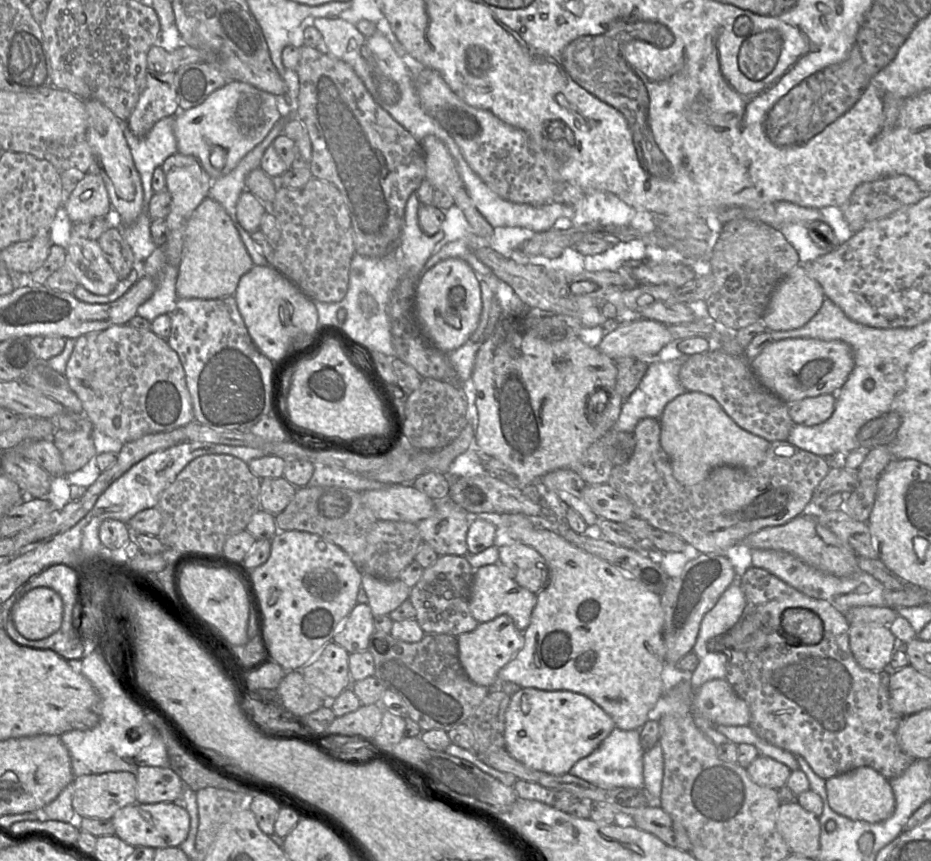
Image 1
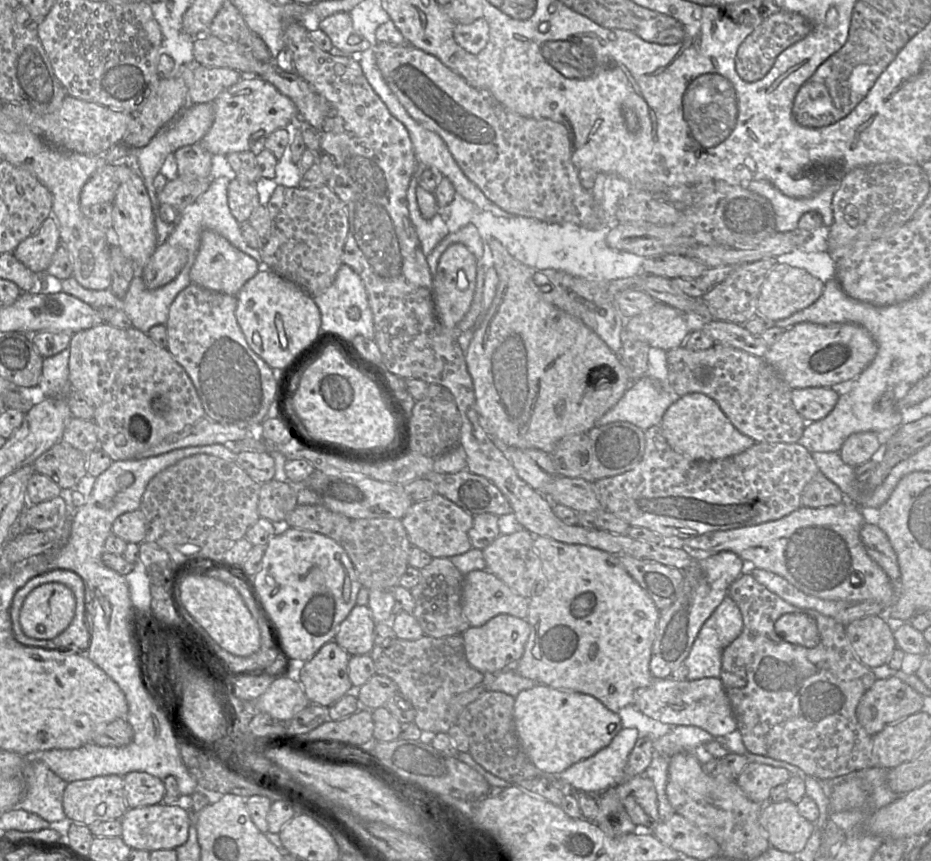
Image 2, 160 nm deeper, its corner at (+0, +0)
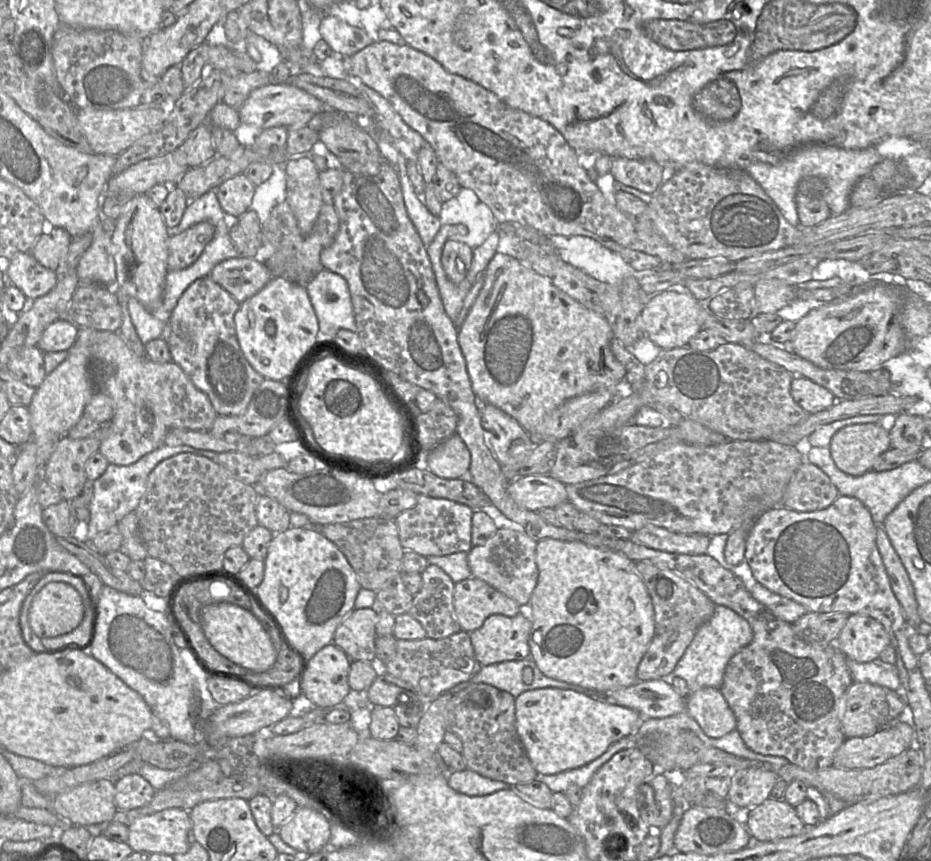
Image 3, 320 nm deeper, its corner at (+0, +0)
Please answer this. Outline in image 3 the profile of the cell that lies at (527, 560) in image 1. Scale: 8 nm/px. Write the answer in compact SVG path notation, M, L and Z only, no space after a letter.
M518 526L498 529L485 544L473 546L468 552L472 576L487 582L525 609L538 583L536 545L537 541Z

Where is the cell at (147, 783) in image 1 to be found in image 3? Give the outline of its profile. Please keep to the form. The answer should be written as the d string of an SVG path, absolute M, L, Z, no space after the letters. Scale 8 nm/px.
M131 773L115 781L115 804L118 810L131 810L148 804L156 789L143 776Z

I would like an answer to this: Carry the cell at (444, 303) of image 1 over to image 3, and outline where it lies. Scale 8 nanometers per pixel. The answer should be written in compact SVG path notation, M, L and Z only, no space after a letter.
M449 239L445 242L441 262L450 281L458 284L465 279L472 264L473 250L462 241Z

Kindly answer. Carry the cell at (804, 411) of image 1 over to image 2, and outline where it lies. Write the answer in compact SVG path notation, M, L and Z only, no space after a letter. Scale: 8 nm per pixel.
M807 387L792 389L791 400L794 408L808 422L827 417L839 400L839 394L832 388Z

